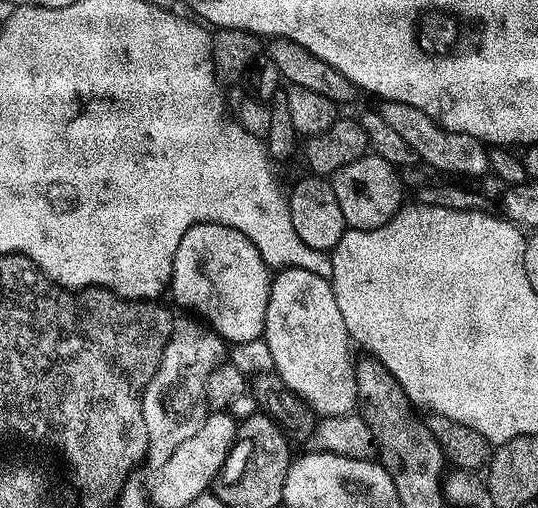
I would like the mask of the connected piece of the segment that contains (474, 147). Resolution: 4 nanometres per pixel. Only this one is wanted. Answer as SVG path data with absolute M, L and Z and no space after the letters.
M381 101L379 105L379 118L384 120L390 128L394 128L394 132L398 132L402 140L406 140L413 155L424 166L433 171L441 170L444 174L469 174L472 178L478 177L479 174L489 173L485 143L479 142L477 138L442 129L437 122L430 120L430 116L426 116L426 112L418 108L410 108L410 104Z

